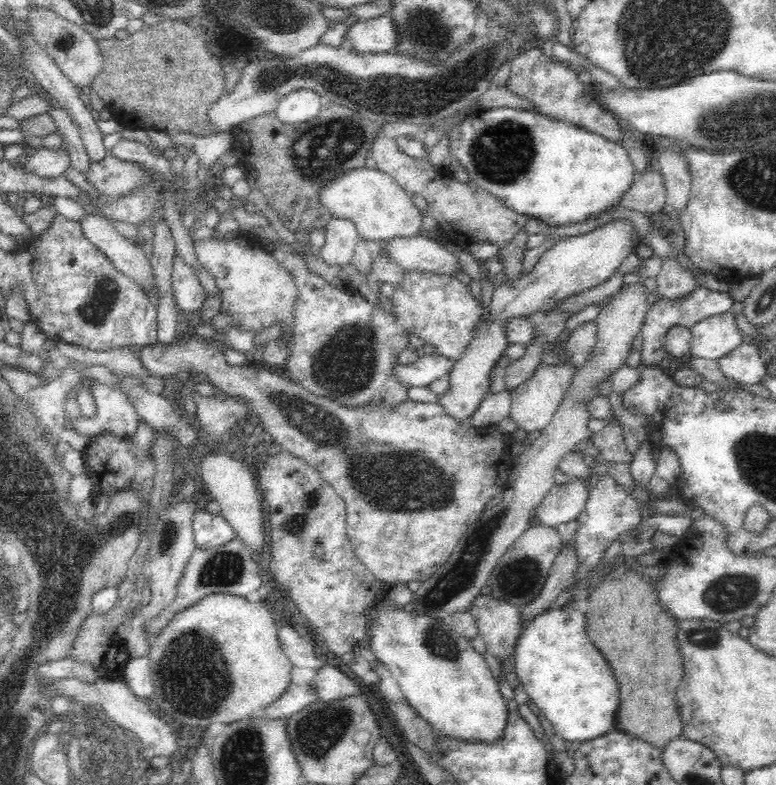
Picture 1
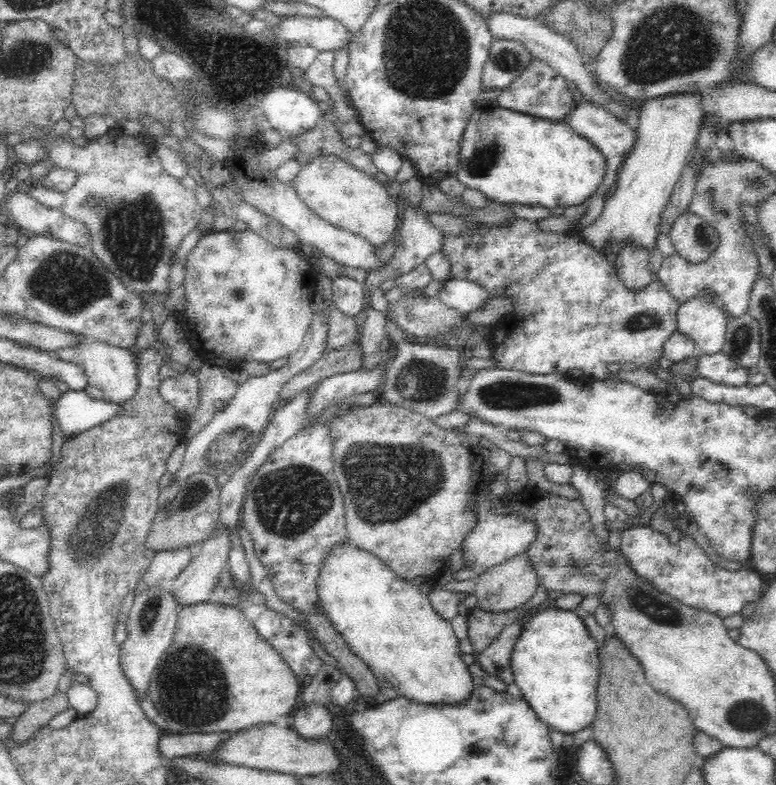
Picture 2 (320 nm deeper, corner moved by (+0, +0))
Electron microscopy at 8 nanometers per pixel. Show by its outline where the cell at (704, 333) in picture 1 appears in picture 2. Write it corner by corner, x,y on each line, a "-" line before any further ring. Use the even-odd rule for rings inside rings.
699,294
680,303
676,331
694,341
697,353
713,355
725,343
727,318
724,315
723,309

